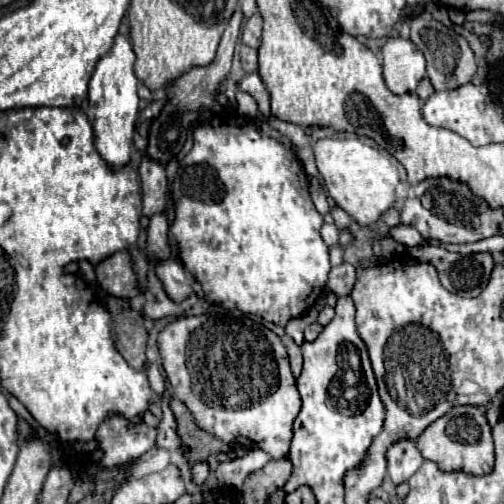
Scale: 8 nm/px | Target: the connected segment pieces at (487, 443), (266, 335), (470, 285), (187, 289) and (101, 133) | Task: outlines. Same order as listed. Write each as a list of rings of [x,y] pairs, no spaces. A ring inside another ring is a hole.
[[[458,405],[452,407],[444,417],[436,419],[418,439],[418,451],[424,459],[434,461],[440,471],[464,471],[470,475],[486,475],[494,467],[494,445],[492,429],[480,407]]]
[[[198,315],[182,317],[168,323],[158,335],[158,349],[162,355],[162,365],[168,383],[172,387],[172,395],[184,401],[202,431],[212,433],[230,447],[258,447],[266,451],[272,459],[288,455],[292,439],[292,421],[302,407],[302,399],[298,395],[296,381],[290,373],[286,347],[278,335],[274,335],[268,327],[254,323],[250,317]]]
[[[434,245],[408,247],[408,253],[418,261],[432,263],[440,275],[442,285],[462,297],[476,297],[480,289],[486,287],[494,267],[494,261],[488,253],[458,255]]]
[[[168,259],[168,261],[158,263],[156,265],[156,275],[162,281],[166,295],[174,303],[182,303],[184,299],[188,299],[194,293],[194,287],[192,287],[192,281],[194,279],[174,259]]]
[[[118,33],[110,51],[96,63],[88,85],[88,119],[94,127],[96,149],[108,161],[110,167],[122,167],[130,161],[130,145],[134,135],[134,125],[138,117],[138,79],[134,75],[136,55],[132,51],[132,43]]]

